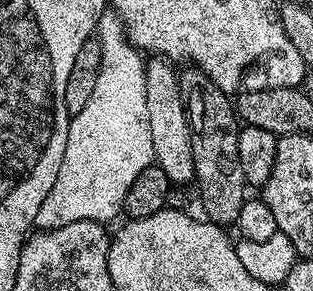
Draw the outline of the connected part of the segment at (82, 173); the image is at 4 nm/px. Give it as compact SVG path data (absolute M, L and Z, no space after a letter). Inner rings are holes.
M103 17L98 20L96 37L100 41L102 56L100 73L96 77L96 89L92 89L88 105L84 105L84 109L80 109L80 113L71 118L64 161L60 161L60 173L56 173L56 181L52 184L52 189L48 189L48 197L44 197L40 213L36 213L35 228L51 231L72 221L109 224L109 219L119 218L124 197L132 186L132 181L136 181L136 177L140 177L140 173L144 173L144 169L154 163L152 129L148 129L148 101L144 97L146 59L143 52L136 47L131 47L128 51L125 51L122 45L113 47L114 41L109 33L121 34L123 29L122 23L116 17Z

